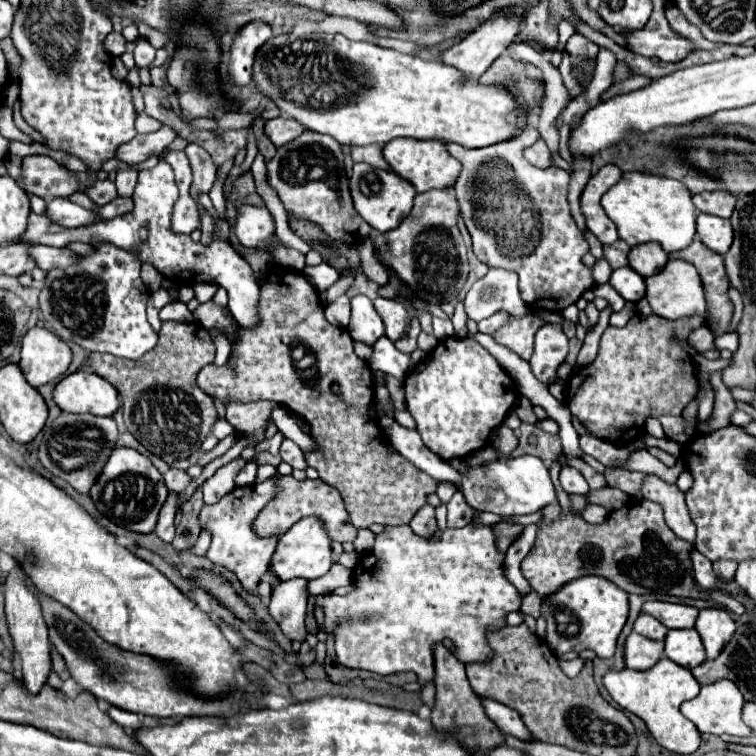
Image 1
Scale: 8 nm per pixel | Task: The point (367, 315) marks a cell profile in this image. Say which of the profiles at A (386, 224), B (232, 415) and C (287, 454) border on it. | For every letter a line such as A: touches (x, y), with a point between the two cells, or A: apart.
A: apart
B: apart
C: apart

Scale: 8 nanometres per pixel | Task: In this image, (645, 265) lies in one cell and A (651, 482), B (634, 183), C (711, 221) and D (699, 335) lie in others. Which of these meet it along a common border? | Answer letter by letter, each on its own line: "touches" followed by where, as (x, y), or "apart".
A: apart
B: touches (656, 243)
C: apart
D: apart

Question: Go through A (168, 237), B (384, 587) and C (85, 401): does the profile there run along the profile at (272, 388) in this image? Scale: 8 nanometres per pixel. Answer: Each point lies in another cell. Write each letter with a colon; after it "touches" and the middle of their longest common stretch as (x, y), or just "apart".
A: touches (256, 313)
B: touches (397, 525)
C: apart

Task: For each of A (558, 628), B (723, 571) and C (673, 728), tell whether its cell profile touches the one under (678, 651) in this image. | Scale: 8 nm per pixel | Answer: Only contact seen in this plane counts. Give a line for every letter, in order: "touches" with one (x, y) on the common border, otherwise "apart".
A: apart
B: apart
C: touches (676, 662)

